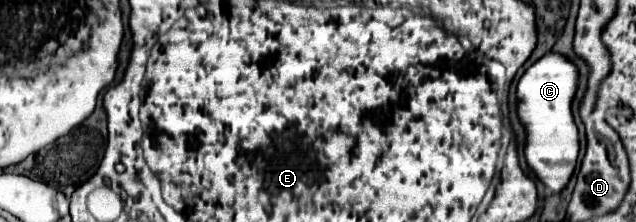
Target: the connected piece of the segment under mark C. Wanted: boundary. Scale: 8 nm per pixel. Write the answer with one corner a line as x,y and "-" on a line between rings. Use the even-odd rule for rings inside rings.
550,52
532,64
518,82
518,116
526,124
526,162
552,192
562,192
574,174
580,136
572,114
574,94
578,90
578,66
566,56

